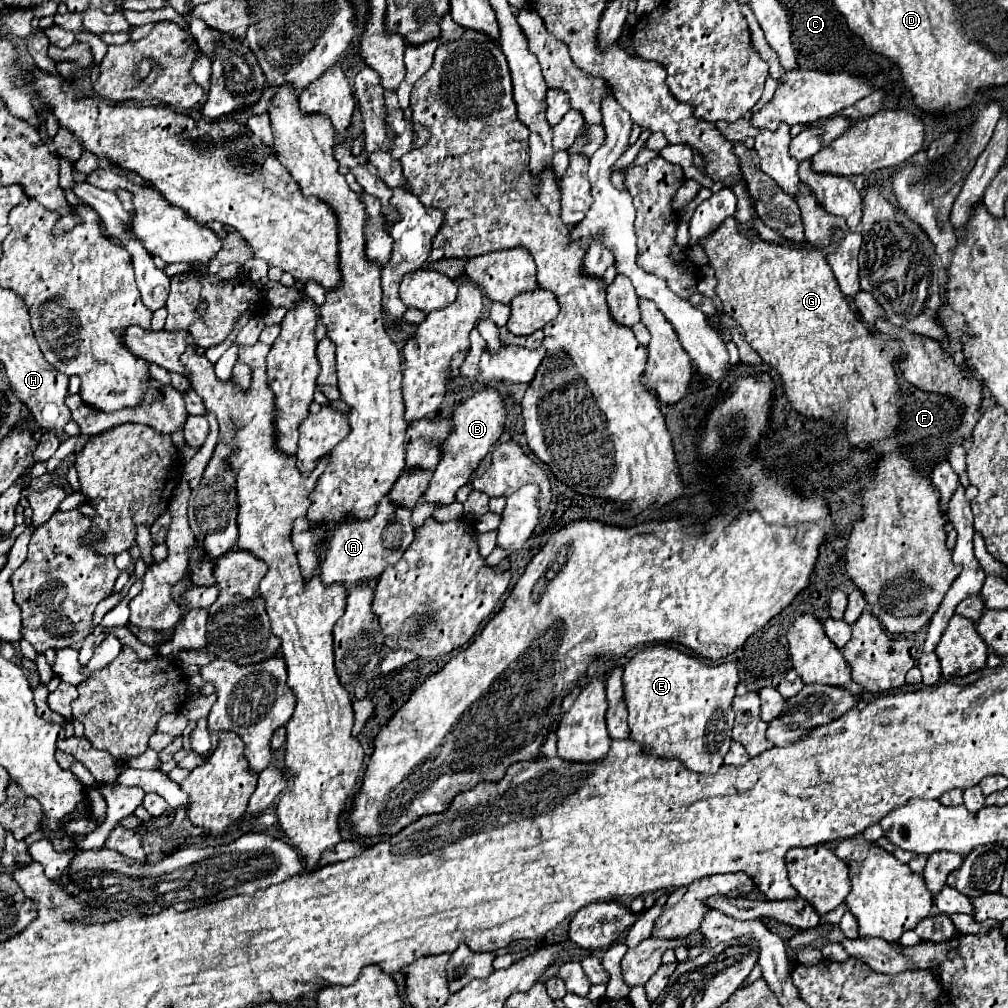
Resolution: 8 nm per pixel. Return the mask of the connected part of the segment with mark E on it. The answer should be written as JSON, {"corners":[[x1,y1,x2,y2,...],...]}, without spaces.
{"corners":[[650,645,642,649,624,665,624,697,630,713,628,715,630,739,638,741,654,755,682,759,682,763,686,763,690,771,716,773,732,741,732,725,734,725,732,699,738,681,740,677,734,661,726,661,712,667,704,665,704,661,698,657,690,657,666,645]]}

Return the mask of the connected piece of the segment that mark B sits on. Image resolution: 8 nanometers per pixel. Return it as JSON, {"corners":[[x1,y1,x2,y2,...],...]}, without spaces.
{"corners":[[484,387,482,391,478,391,468,401,456,407,454,433,446,439,442,449,442,459,434,471,434,477,430,479,430,487,424,493,428,503,448,505,456,499,456,491,470,481,480,461,498,443,500,435,504,433,504,421,506,421,506,403,504,403,504,395,496,387]]}

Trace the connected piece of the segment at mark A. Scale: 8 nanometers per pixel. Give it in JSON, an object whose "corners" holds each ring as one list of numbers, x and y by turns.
{"corners":[[384,495,376,507,376,513,370,519,346,517,346,521,338,521,338,525,334,525,332,529,326,561,322,563,322,581,326,585,340,581,346,585,346,589,350,589,358,581,378,579,382,569,386,565,394,565,414,539,410,515,410,507,396,505,388,495]]}

